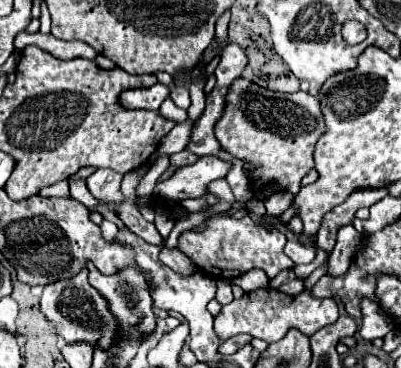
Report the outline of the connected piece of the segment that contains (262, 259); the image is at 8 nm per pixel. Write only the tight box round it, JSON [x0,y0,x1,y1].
[178,215,294,281]

